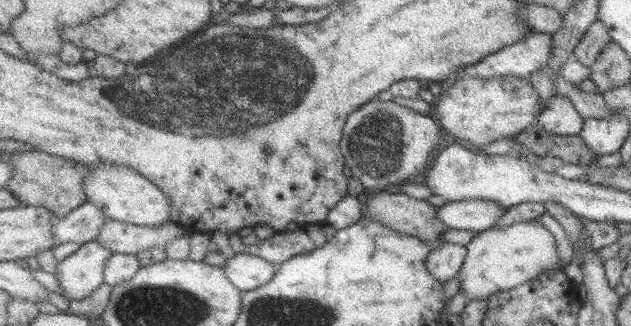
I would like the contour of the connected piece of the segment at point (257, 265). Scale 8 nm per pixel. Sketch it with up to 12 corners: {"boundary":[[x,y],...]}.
{"boundary":[[239,250],[223,268],[241,291],[268,284],[280,264]]}

